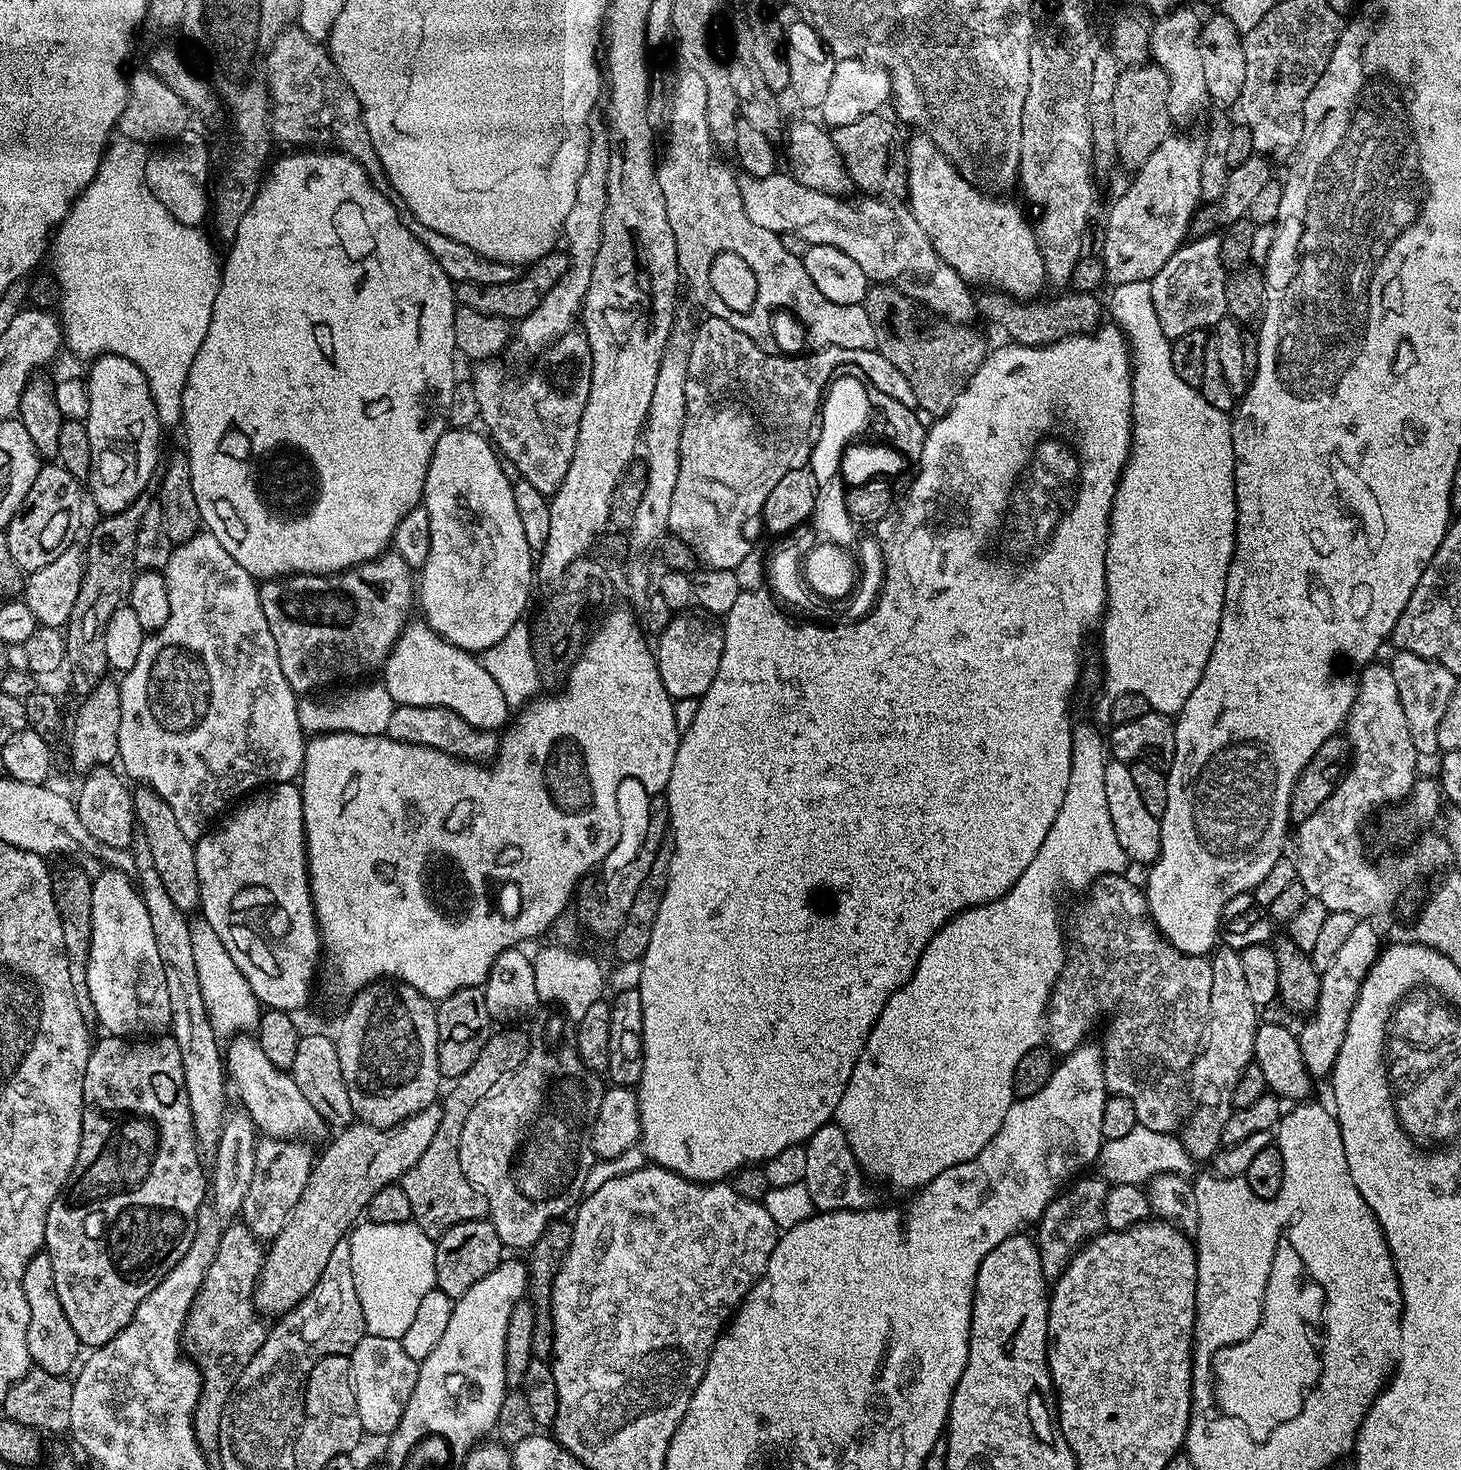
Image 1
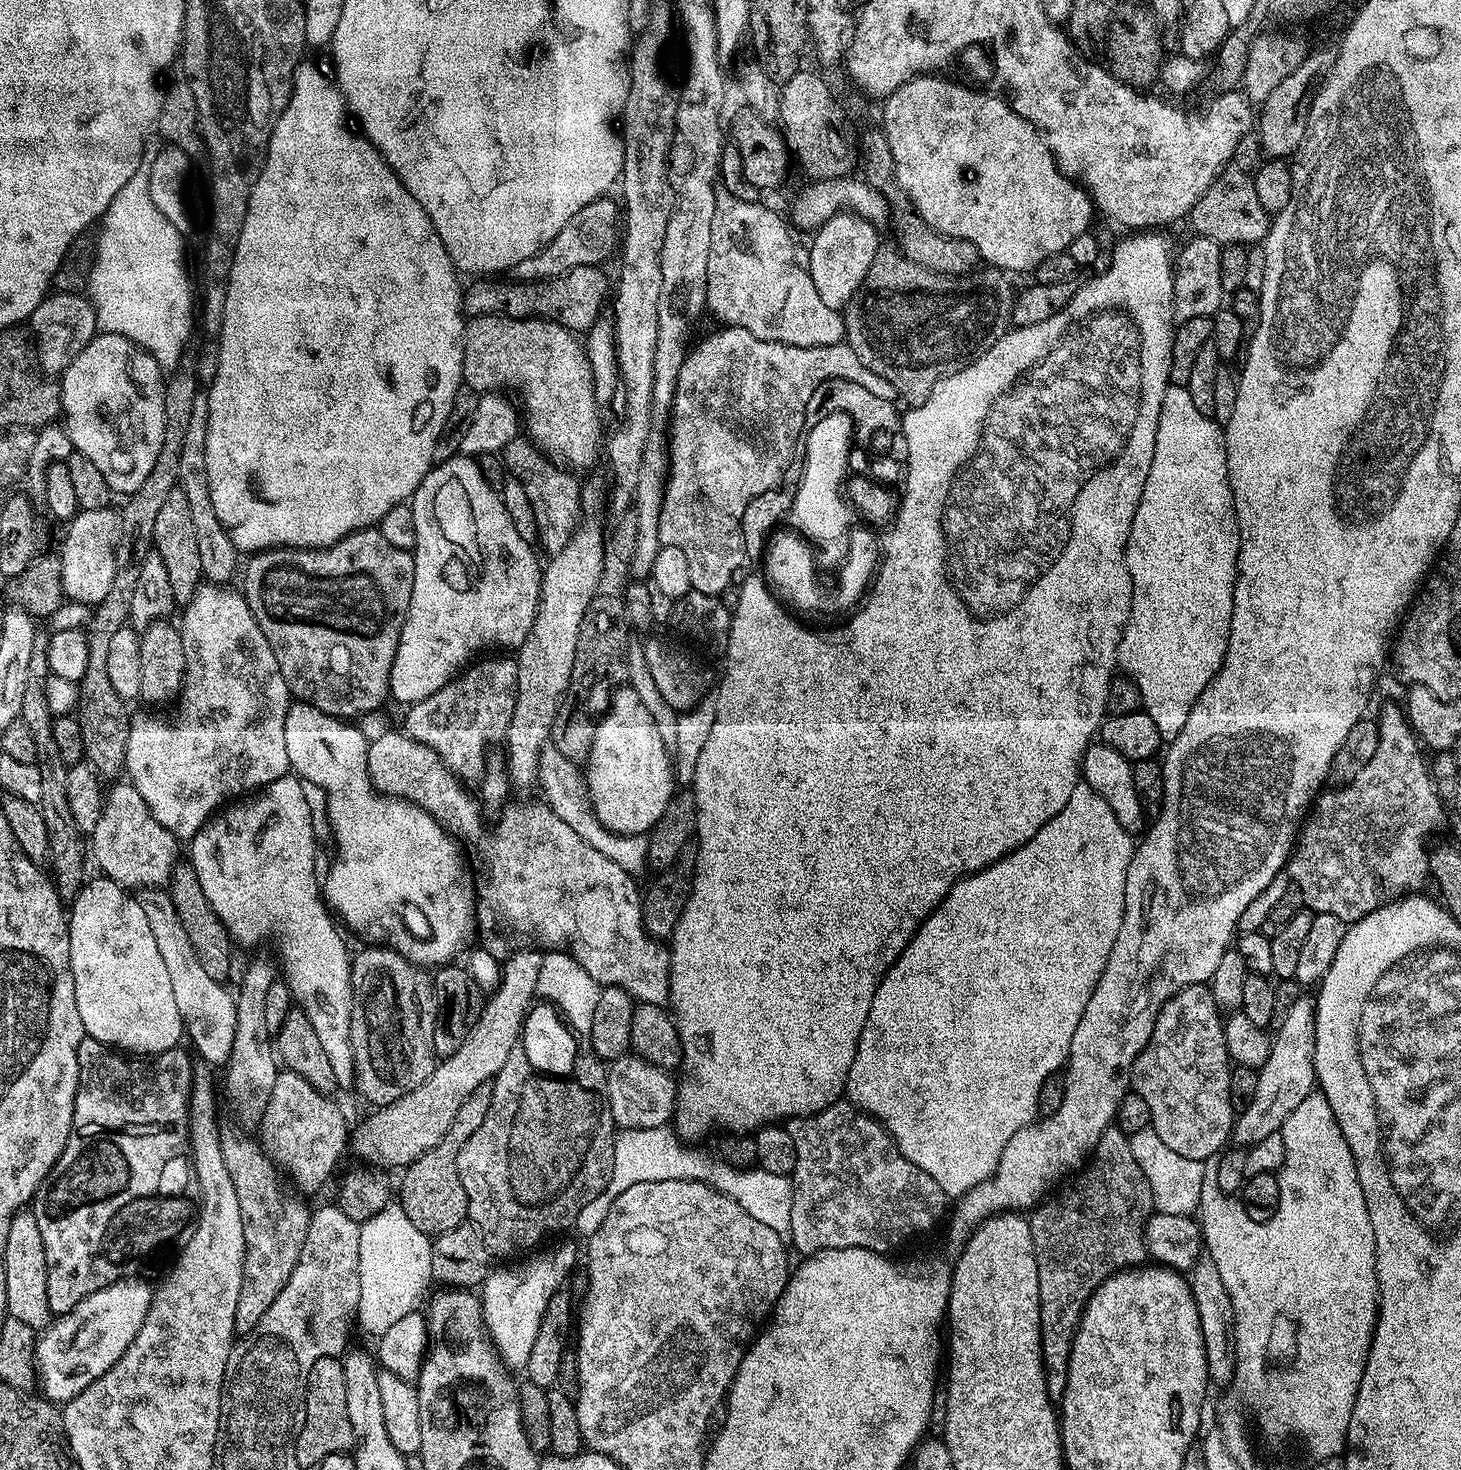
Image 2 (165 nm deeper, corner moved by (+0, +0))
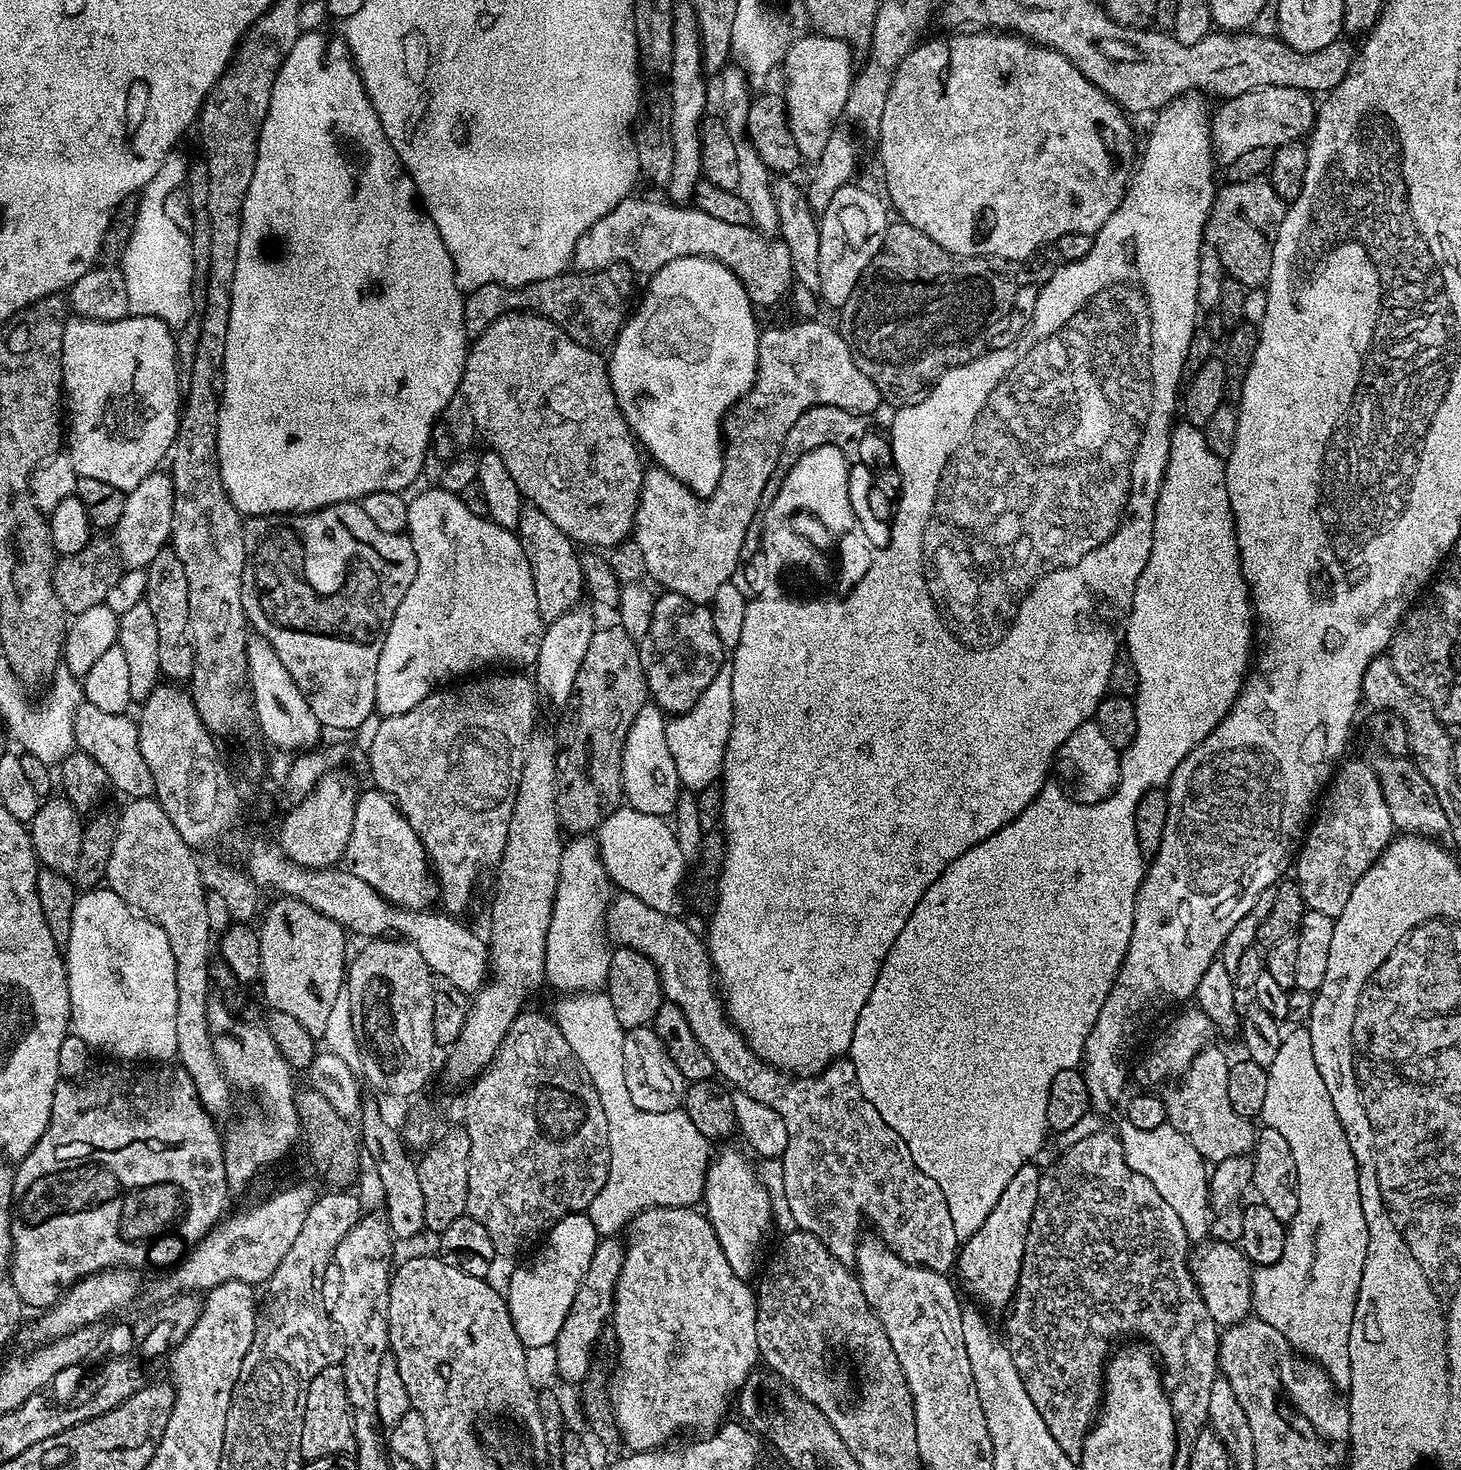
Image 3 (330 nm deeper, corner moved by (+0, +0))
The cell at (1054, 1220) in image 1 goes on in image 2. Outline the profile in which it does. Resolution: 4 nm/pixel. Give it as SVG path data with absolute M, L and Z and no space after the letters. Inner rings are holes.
M1110 1126L1105 1130L1096 1144L1096 1151L1076 1178L1069 1188L1061 1187L1055 1194L1049 1195L1030 1216L1032 1241L1038 1262L1042 1362L1046 1390L1054 1402L1058 1402L1066 1390L1070 1350L1088 1299L1092 1297L1094 1290L1098 1290L1100 1283L1115 1272L1143 1265L1149 1259L1148 1246L1144 1241L1144 1225L1154 1211L1150 1182L1138 1164L1129 1133L1121 1128Z

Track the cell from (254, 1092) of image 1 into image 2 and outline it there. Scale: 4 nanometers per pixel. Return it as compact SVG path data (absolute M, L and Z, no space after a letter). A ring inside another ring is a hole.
M145 891L142 903L150 931L154 934L154 942L158 945L158 955L166 965L170 986L174 989L174 1003L178 1005L178 1014L182 1014L187 1039L192 1039L192 1044L204 1058L205 1065L227 1065L228 1056L234 1046L234 1030L238 1026L233 993L227 992L221 981L210 978L210 974L206 974L202 967L202 962L198 962L194 946L190 946L190 938L178 918L178 910L174 910L174 902L167 891Z

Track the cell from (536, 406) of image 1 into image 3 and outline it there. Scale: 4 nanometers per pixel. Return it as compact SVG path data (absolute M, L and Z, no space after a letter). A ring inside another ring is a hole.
M525 503L520 511L518 526L514 531L526 554L526 562L530 562L534 578L534 595L538 597L538 614L545 625L552 624L558 618L562 618L562 614L577 607L581 603L580 595L583 597L586 592L577 545L558 526L554 526L550 518L546 518L542 510L530 503Z

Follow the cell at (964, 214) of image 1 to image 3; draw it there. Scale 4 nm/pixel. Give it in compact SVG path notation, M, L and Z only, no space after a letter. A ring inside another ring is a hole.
M960 30L955 34L948 35L952 36L940 36L937 40L925 39L923 42L917 43L916 47L906 54L906 58L902 58L902 62L892 73L890 94L886 98L886 110L882 110L882 122L878 129L878 135L880 135L880 160L884 163L884 184L888 187L889 197L887 196L887 199L890 204L890 199L892 199L893 205L891 204L891 207L894 212L894 207L896 207L896 212L900 215L897 217L903 223L922 230L922 234L934 238L934 242L938 242L938 246L942 246L948 252L953 252L955 256L997 256L1000 260L1009 262L1024 260L1027 256L1034 255L1039 248L1046 247L1047 244L1048 247L1055 245L1056 240L1062 238L1062 234L1074 234L1077 232L1078 234L1095 236L1097 230L1106 222L1106 218L1110 218L1110 214L1114 214L1114 210L1118 210L1124 193L1128 190L1130 177L1134 172L1134 161L1138 156L1138 144L1132 141L1132 128L1128 125L1129 117L1124 109L1114 103L1101 88L1094 86L1094 82L1087 80L1062 54L1058 54L1050 48L1044 48L1041 44L1034 44L1025 37L1017 36L1007 30Z

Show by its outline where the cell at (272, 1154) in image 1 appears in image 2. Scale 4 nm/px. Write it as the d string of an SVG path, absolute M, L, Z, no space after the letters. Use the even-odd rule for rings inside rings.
M287 1070L276 1073L274 1090L260 1124L264 1130L262 1146L290 1180L292 1175L291 1183L296 1183L301 1193L318 1191L331 1178L344 1152L346 1156L350 1144L350 1124L348 1128L343 1110L332 1099L331 1095L310 1086L302 1074Z

